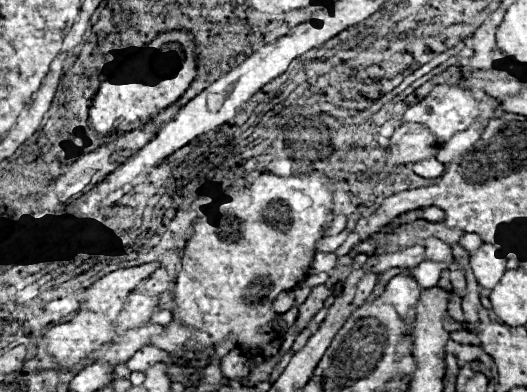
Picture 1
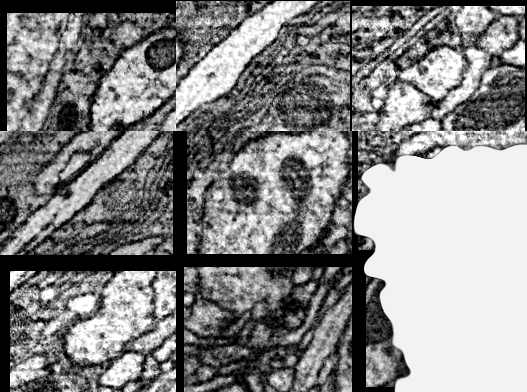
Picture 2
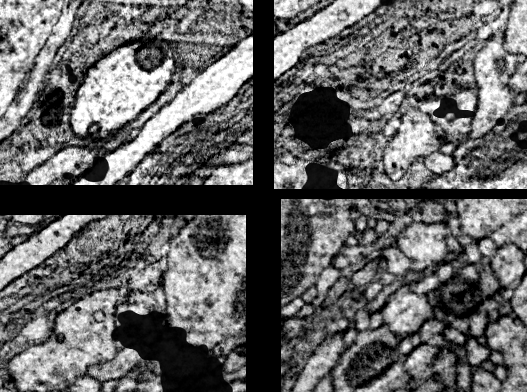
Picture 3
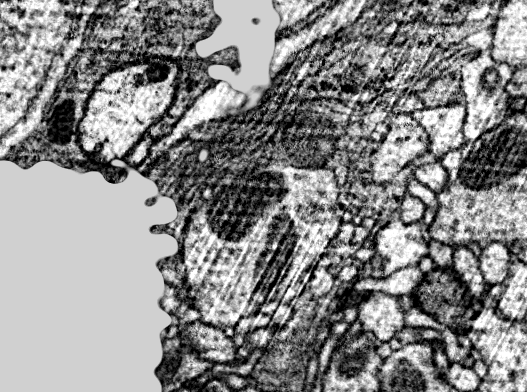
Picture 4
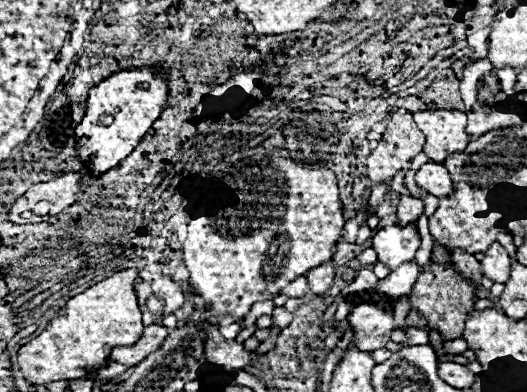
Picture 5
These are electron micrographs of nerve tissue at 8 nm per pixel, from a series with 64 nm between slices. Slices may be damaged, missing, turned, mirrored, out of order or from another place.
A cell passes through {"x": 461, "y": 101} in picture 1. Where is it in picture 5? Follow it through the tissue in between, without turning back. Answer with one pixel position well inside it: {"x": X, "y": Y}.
{"x": 446, "y": 131}

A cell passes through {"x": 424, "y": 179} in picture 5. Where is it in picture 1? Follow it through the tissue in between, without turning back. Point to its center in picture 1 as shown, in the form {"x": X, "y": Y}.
{"x": 430, "y": 168}

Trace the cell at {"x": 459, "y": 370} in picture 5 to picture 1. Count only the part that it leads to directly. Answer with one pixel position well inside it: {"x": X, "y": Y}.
{"x": 476, "y": 389}

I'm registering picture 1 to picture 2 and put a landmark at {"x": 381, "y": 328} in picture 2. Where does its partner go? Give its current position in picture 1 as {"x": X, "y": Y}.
{"x": 348, "y": 374}

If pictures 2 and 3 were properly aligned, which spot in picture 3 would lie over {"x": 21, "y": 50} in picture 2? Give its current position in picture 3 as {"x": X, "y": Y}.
{"x": 12, "y": 36}

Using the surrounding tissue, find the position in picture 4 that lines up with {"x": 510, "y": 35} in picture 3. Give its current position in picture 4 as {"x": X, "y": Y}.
{"x": 500, "y": 43}

